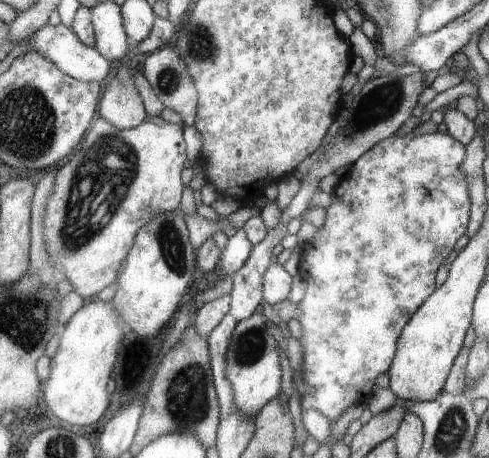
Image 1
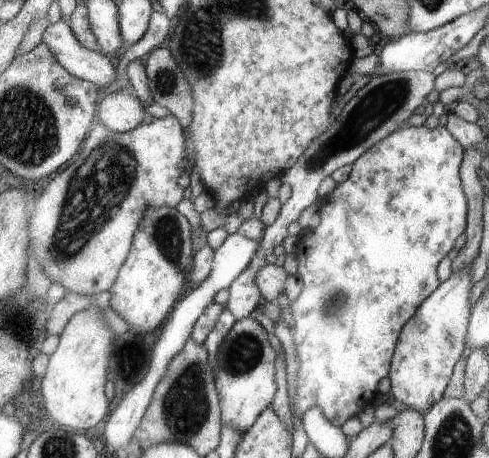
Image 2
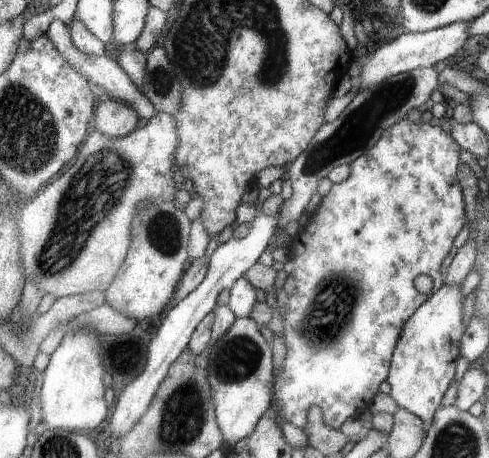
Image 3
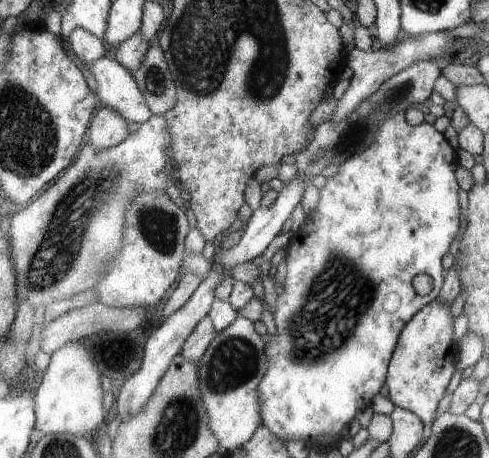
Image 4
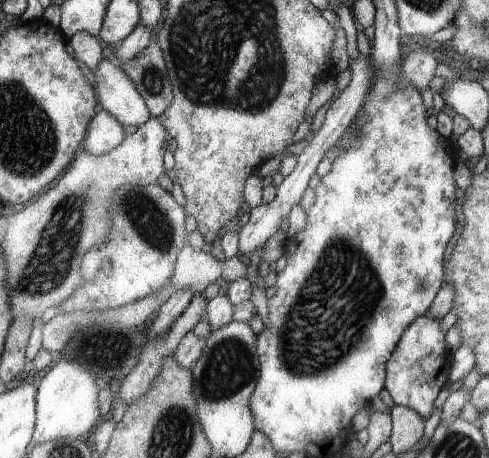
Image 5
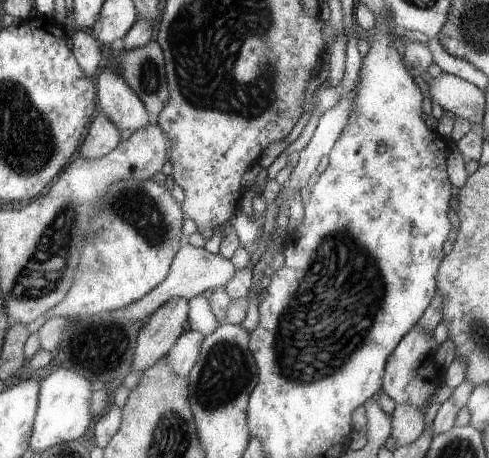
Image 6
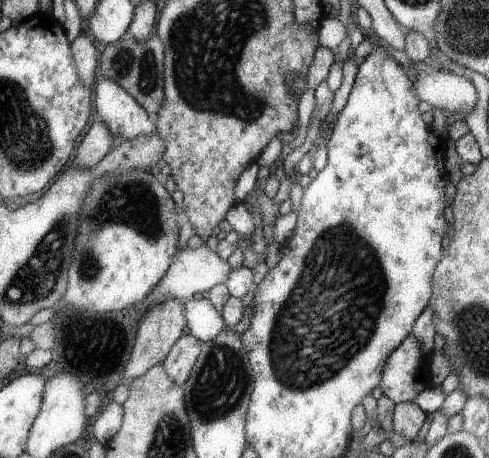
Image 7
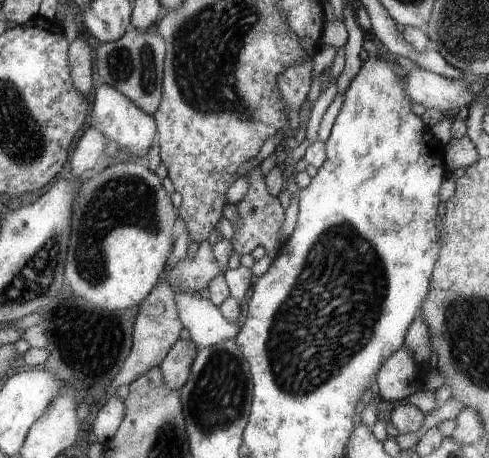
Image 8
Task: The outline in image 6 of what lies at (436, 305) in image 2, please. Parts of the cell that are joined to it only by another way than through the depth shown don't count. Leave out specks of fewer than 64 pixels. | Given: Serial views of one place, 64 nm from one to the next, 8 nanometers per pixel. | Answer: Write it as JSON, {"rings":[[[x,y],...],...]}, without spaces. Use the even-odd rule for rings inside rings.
{"rings":[[[413,326],[403,336],[399,346],[395,346],[393,354],[387,360],[385,374],[383,374],[383,386],[381,386],[383,394],[387,394],[395,404],[409,404],[409,406],[427,410],[429,394],[435,388],[443,386],[443,380],[445,380],[443,372],[437,372],[435,366],[433,366],[433,350],[435,348],[437,348],[437,344],[433,340],[433,334],[429,336],[421,328]]]}

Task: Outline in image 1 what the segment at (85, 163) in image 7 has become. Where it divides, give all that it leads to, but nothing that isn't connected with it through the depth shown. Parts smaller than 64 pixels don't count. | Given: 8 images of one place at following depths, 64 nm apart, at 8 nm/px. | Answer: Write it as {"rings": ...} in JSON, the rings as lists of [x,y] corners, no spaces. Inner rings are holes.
{"rings":[[[111,80],[111,84],[105,90],[105,96],[101,98],[97,116],[107,118],[113,126],[121,130],[131,130],[141,126],[143,118],[147,116],[147,110],[133,80],[129,82]]]}

